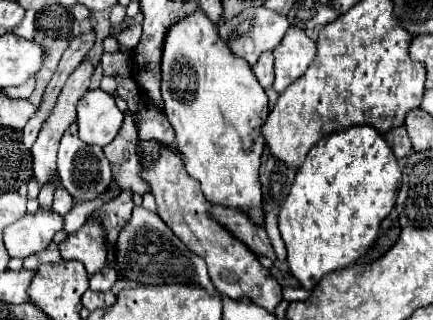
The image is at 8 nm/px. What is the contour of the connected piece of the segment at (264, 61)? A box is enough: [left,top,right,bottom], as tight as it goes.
[253,51,273,89]

